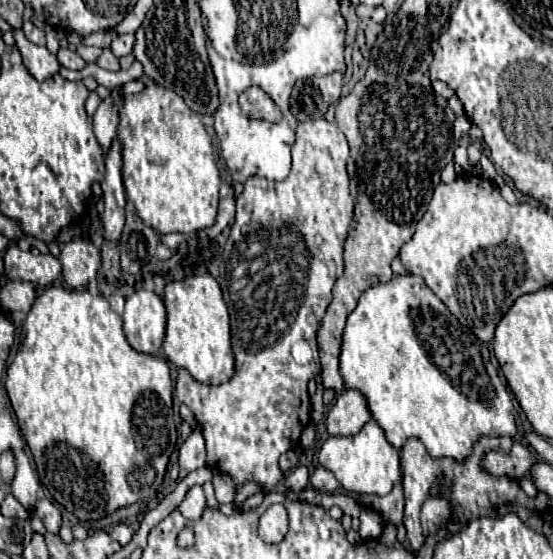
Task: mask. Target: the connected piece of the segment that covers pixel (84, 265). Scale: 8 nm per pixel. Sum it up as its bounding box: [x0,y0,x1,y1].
[60,240,102,290]

